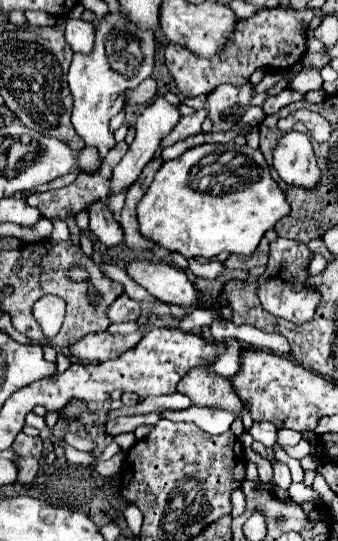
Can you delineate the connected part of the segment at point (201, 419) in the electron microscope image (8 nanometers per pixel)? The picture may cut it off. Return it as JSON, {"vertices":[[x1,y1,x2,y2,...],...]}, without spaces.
{"vertices":[[191,406,187,410,163,410,159,411,158,414,162,419,173,420,173,422,193,422,209,434,227,432,229,426,233,424,233,420,237,418,235,414,229,414,223,410,217,410,217,414,215,414,215,410,197,408,197,406]]}

